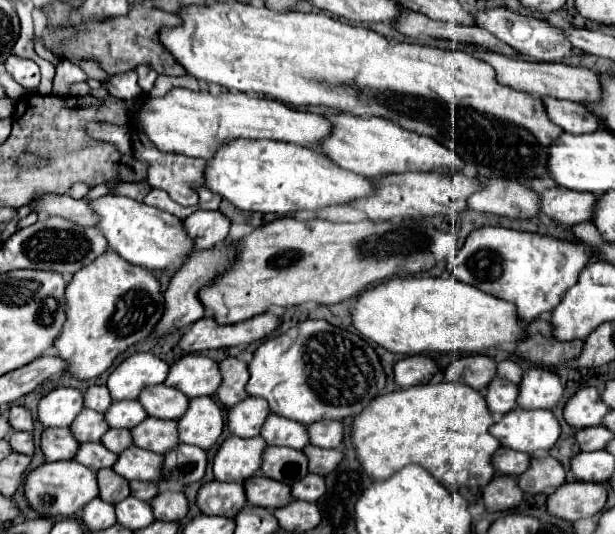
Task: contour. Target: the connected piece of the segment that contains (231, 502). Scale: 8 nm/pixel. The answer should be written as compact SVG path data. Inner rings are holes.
M213 480L213 482L201 486L201 490L197 494L197 504L199 504L199 508L201 508L203 514L217 514L217 516L235 518L237 512L241 508L245 508L247 494L245 494L243 484ZM209 498L219 498L221 500L221 508L213 510L209 506Z

